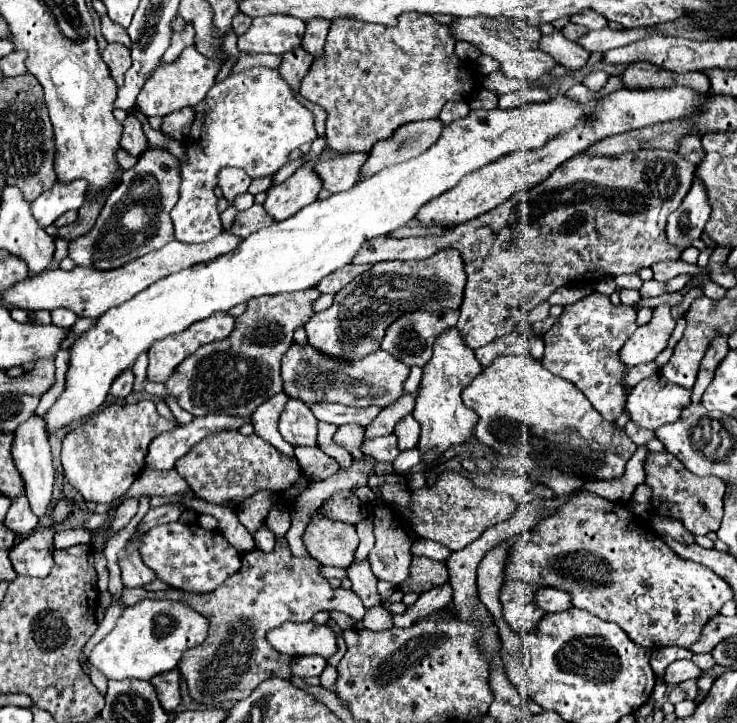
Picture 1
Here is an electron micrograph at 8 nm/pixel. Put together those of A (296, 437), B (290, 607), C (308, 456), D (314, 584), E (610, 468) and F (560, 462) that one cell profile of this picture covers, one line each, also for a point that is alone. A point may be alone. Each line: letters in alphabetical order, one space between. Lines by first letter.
A
B D
C
E F

